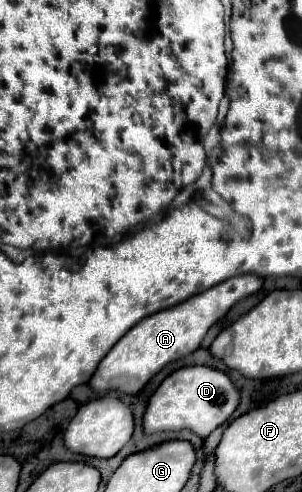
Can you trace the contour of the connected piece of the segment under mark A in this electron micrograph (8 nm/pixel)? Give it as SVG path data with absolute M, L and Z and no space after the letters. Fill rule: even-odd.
M256 275L232 277L230 281L224 281L204 293L198 293L180 305L174 305L170 309L158 311L142 319L98 363L98 369L90 379L90 387L98 393L120 391L120 393L136 395L168 363L194 353L200 347L200 341L208 333L208 329L214 323L218 323L234 303L256 293L260 287L262 287L262 279Z

